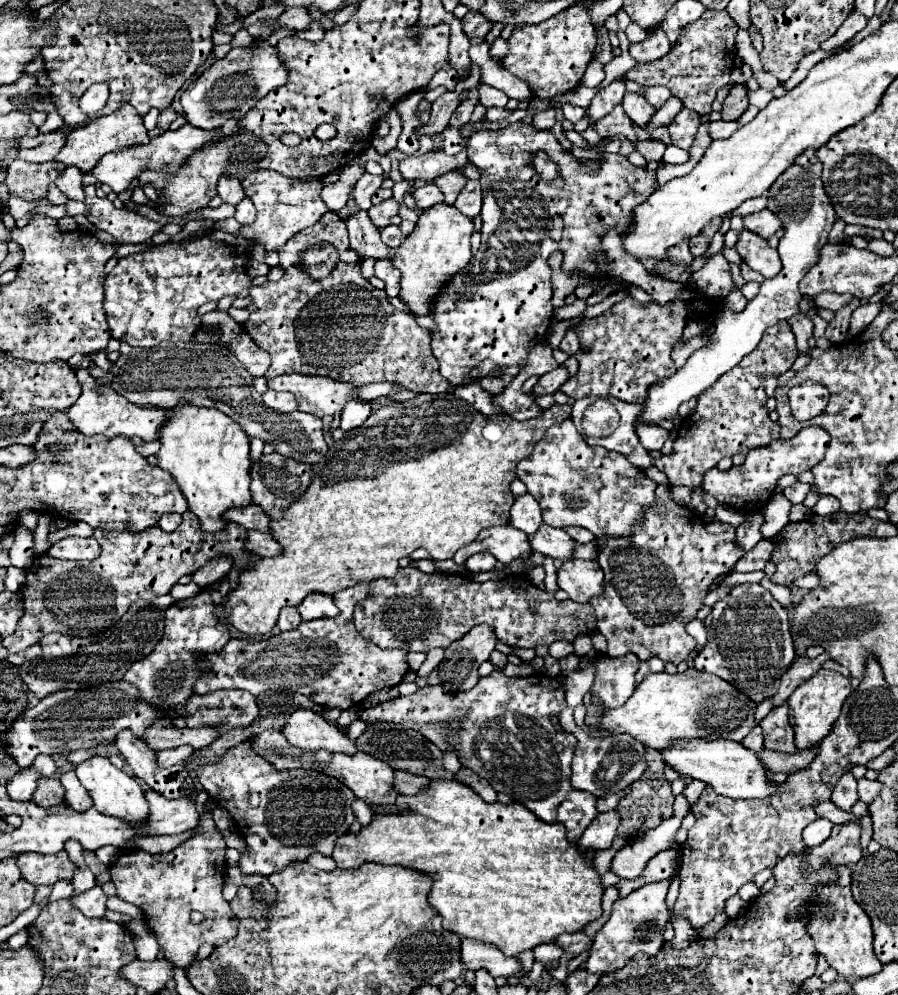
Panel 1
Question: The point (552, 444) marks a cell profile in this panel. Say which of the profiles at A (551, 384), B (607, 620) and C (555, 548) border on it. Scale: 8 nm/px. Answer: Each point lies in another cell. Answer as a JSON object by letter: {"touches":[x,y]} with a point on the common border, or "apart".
{"A":"apart","B":{"touches":[637,520]},"C":{"touches":[552,525]}}

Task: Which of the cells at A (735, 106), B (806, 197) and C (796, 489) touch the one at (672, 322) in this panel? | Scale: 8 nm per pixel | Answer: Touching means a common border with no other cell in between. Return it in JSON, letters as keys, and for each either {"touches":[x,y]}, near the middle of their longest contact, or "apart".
{"A":"apart","B":{"touches":[655,382]},"C":"apart"}

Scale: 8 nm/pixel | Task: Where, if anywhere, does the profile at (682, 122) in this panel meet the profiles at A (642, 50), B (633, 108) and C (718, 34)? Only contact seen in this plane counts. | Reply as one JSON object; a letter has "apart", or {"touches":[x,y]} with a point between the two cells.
{"A":"apart","B":"apart","C":{"touches":[693,110]}}

